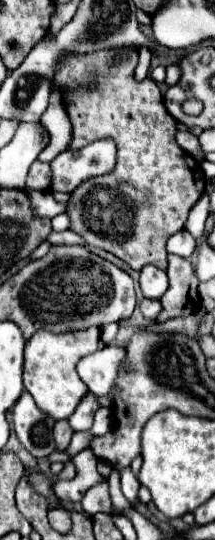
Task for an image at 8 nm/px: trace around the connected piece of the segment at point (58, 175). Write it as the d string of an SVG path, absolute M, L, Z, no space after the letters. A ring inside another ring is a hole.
M97 140L81 150L65 150L51 160L51 192L73 192L83 180L101 176L115 166L115 142Z

